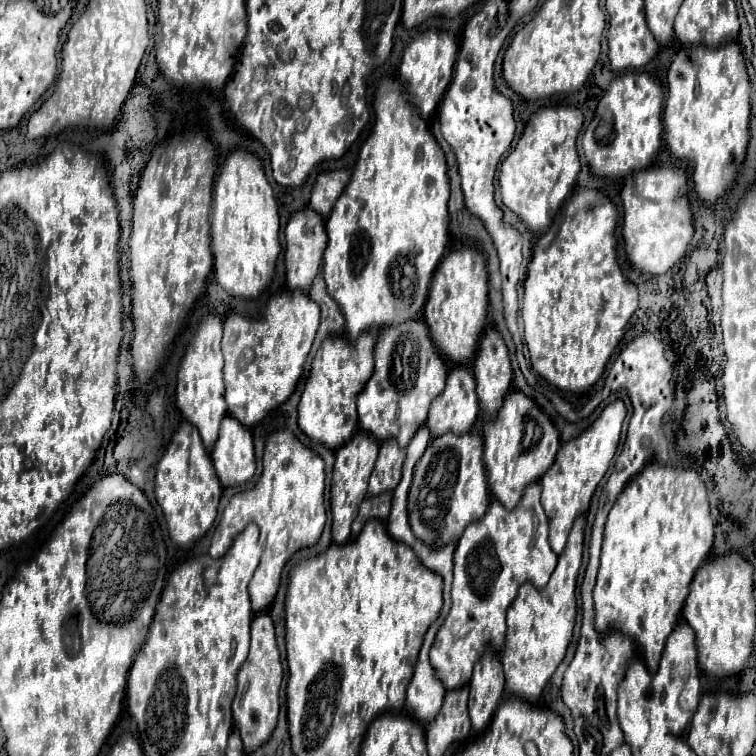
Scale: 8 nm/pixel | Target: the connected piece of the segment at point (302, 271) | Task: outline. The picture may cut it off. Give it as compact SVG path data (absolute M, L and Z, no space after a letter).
M303 207L301 211L291 215L285 227L285 271L287 271L285 277L287 277L289 289L307 291L311 287L311 281L321 267L325 245L327 245L327 233L325 233L325 221L321 215L315 215L311 207Z

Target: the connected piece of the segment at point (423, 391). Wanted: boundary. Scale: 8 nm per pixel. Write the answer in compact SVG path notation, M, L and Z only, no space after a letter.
M421 319L403 323L403 327L385 327L379 331L375 345L373 375L357 395L359 427L379 441L393 437L405 449L419 425L427 419L431 401L445 389L445 377L447 363L435 351L435 343L431 343L427 325Z

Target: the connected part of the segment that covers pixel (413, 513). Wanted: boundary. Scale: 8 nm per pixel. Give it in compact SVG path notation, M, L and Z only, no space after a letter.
M475 431L463 435L439 435L427 445L419 459L409 489L407 511L413 533L429 547L455 543L463 529L485 515L491 501L487 471L483 463L483 437Z

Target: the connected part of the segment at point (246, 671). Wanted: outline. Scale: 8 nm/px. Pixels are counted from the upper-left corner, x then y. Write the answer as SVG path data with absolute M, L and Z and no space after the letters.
M261 611L255 615L251 623L251 649L249 649L247 661L243 663L239 671L239 683L237 683L235 703L233 703L233 719L237 729L241 731L245 753L251 753L253 749L263 745L271 737L277 723L277 715L279 715L281 681L283 681L283 667L281 667L279 649L275 643L273 621L267 611Z

